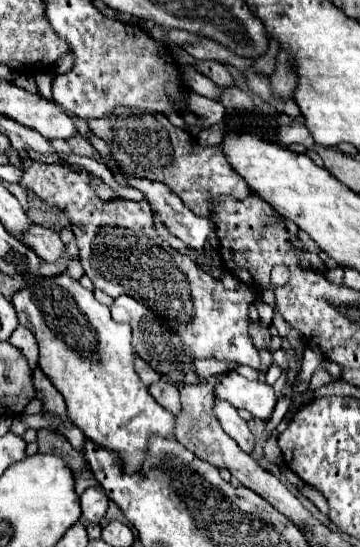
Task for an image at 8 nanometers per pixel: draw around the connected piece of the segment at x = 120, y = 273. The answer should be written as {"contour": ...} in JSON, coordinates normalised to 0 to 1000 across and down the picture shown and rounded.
{"contour":[[[67,294],[61,338],[128,371],[183,386],[222,455],[222,481],[267,528],[283,528],[306,543],[350,536],[417,561],[439,580],[456,580],[472,590],[500,616],[511,642],[533,653],[689,667],[739,682],[717,638],[694,620],[700,587],[689,561],[706,554],[717,536],[706,539],[694,525],[633,532],[522,466],[478,455],[433,430],[422,382],[406,367],[383,371],[322,364],[311,371],[289,371],[261,356],[250,320],[228,309],[183,305],[178,298],[128,302]]]}

